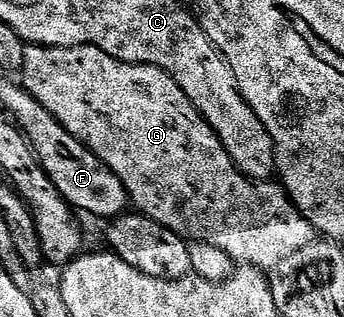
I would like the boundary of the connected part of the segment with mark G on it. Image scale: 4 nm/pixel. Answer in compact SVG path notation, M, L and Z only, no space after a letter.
M32 44L24 52L23 74L22 85L24 89L34 95L78 141L91 148L120 177L128 192L131 205L158 224L170 228L181 238L194 242L205 242L214 248L222 248L222 252L226 252L232 257L233 263L247 264L257 268L269 268L268 266L276 266L279 262L280 265L287 263L289 258L293 258L295 254L298 254L302 248L309 246L317 237L316 227L312 225L309 219L304 217L296 203L289 198L288 191L284 189L283 185L276 183L275 186L275 181L272 180L255 182L236 169L236 163L233 162L226 147L221 144L220 137L213 132L212 127L208 125L208 121L198 113L196 105L189 100L184 89L172 79L171 74L166 73L162 68L135 66L133 62L120 62L111 54L99 50L96 46L37 46Z

